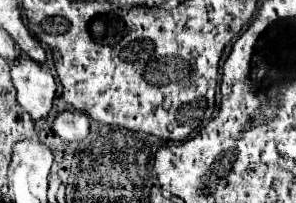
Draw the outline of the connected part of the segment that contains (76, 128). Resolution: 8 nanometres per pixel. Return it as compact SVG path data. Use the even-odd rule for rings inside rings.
M62 111L56 115L52 129L64 141L82 141L88 135L90 119L78 111Z

